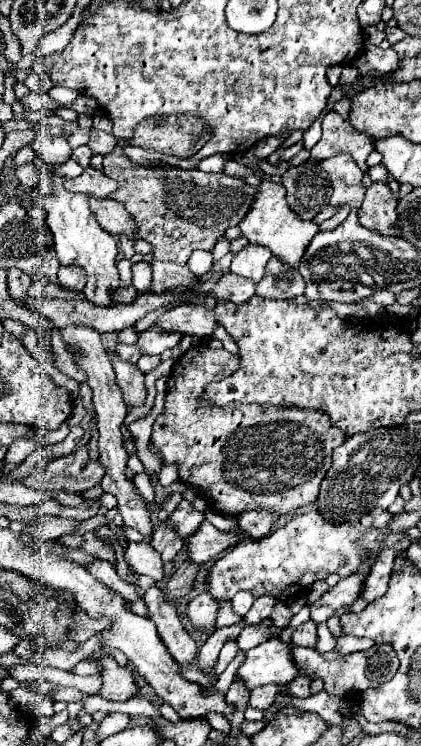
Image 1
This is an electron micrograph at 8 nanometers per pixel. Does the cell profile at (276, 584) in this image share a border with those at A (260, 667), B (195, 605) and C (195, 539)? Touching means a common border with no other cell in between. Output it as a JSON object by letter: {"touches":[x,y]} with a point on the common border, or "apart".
{"A":"apart","B":{"touches":[212,596]},"C":{"touches":[225,530]}}

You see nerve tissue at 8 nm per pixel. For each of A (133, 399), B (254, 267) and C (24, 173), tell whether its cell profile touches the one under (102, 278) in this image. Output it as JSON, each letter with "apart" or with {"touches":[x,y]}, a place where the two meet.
{"A":"apart","B":"apart","C":{"touches":[37,170]}}

